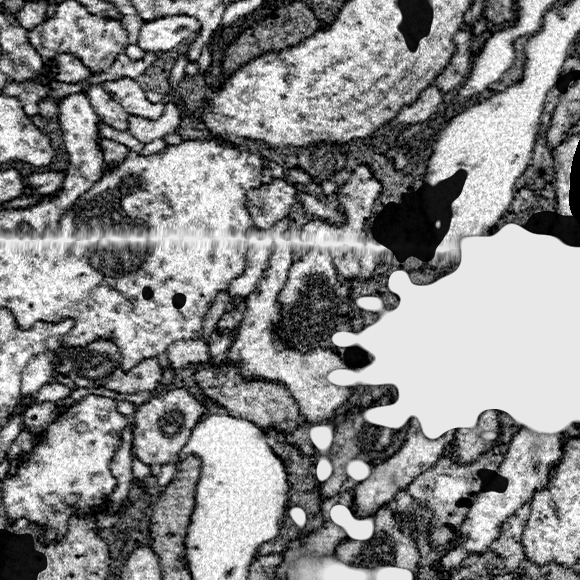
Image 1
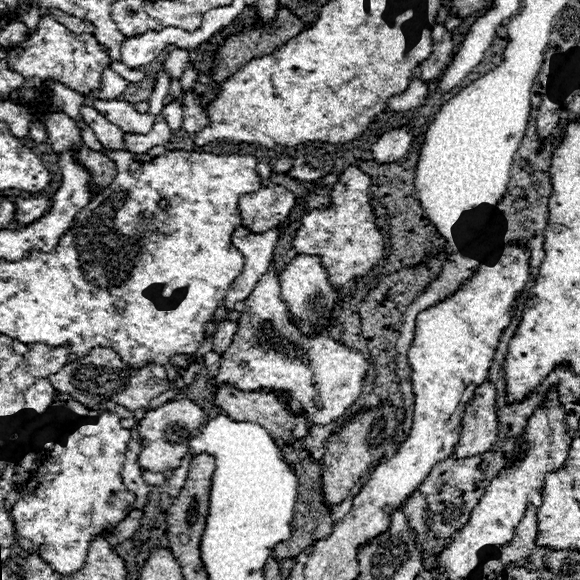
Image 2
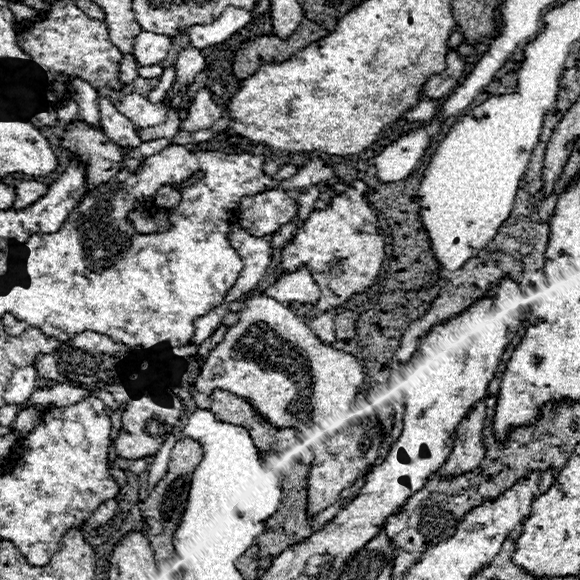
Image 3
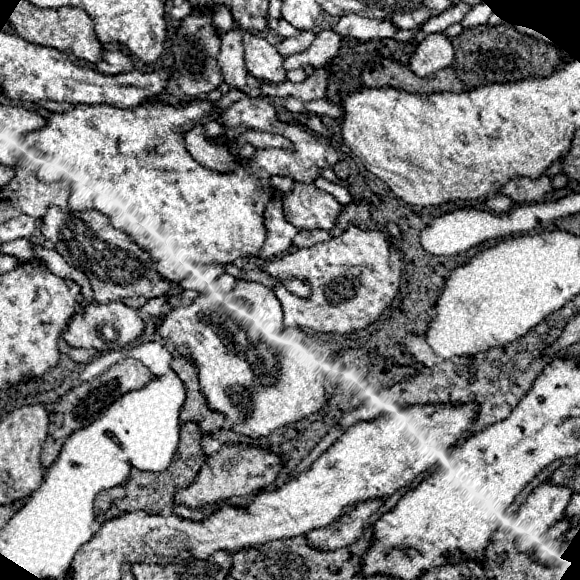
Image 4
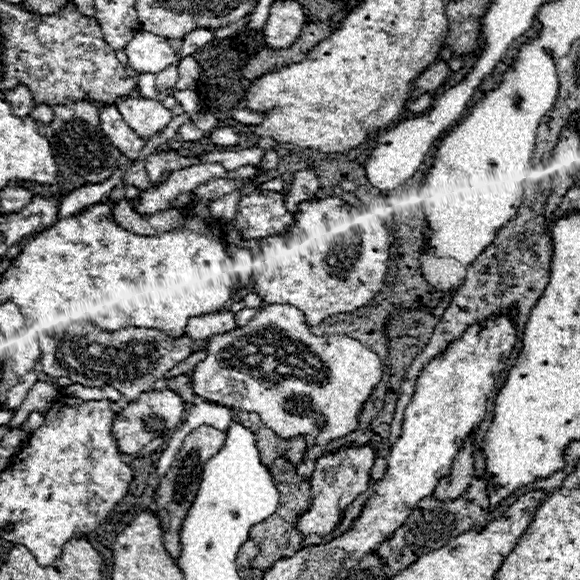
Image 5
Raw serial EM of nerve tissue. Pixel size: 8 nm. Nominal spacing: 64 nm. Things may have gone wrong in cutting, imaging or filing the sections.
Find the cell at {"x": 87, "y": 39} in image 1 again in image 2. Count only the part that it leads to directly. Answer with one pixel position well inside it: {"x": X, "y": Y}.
{"x": 52, "y": 53}

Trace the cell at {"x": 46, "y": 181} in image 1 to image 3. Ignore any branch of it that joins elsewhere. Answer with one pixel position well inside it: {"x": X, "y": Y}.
{"x": 28, "y": 193}

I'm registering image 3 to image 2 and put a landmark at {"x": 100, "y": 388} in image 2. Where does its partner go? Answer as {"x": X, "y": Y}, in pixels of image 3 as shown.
{"x": 88, "y": 375}

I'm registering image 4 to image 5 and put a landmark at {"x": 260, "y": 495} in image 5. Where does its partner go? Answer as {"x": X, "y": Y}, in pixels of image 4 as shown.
{"x": 154, "y": 448}

